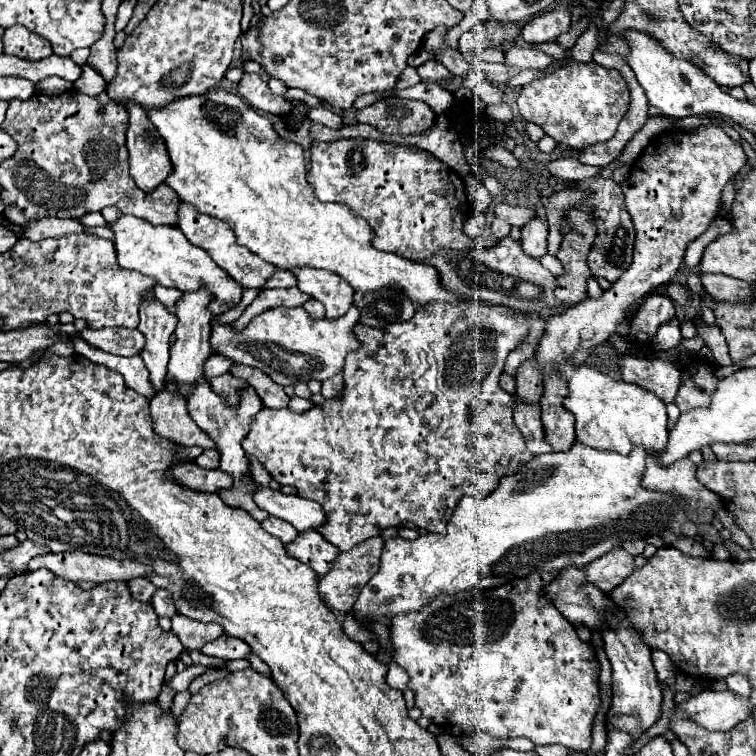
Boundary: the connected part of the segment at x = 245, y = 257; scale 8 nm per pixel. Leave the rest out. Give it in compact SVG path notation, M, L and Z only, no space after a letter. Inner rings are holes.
M183 202L179 208L179 228L193 244L199 244L207 252L211 252L211 258L219 266L227 268L227 272L231 272L231 276L235 276L235 280L239 280L239 284L243 284L245 288L255 288L261 292L265 288L265 282L271 278L271 272L275 272L273 264L261 260L251 250L235 244L235 236L227 228L227 224L223 224L221 220L215 220L213 216L203 216L203 214L195 212L195 208L191 208L189 204L183 204Z

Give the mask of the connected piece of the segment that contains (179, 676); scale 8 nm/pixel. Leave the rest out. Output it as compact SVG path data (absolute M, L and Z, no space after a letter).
M189 666L189 668L185 668L183 672L177 672L175 676L173 676L173 680L169 682L169 686L171 686L171 690L173 692L183 692L183 690L187 690L187 686L189 686L189 682L195 678L195 676L199 676L199 674L203 674L207 668L203 668L203 666Z

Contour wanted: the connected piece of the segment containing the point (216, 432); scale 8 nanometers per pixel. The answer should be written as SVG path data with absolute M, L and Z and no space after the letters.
M203 380L203 384L199 384L199 388L195 388L195 396L191 396L191 400L187 400L187 408L189 408L189 416L193 418L193 422L211 436L211 440L217 444L217 450L221 454L221 470L227 472L231 478L233 478L233 486L227 488L227 490L221 490L219 492L219 498L229 504L229 506L235 506L235 508L243 508L247 510L255 520L263 522L269 518L267 512L263 512L255 500L253 500L253 492L255 492L255 486L257 482L253 480L253 474L251 474L251 462L247 460L247 454L243 450L243 440L245 436L249 434L249 428L251 428L251 420L255 416L255 412L259 412L263 408L263 402L261 398L257 396L257 392L249 386L243 396L241 396L241 406L239 408L231 408L227 404L223 404L223 400L219 400L219 396L215 396L215 392L211 392L211 386L207 380Z

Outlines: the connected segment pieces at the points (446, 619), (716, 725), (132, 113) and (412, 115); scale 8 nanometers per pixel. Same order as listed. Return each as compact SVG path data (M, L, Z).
M533 572L525 578L513 580L511 584L503 584L499 588L491 588L487 592L471 590L471 592L459 592L459 596L439 596L439 600L433 600L427 608L421 608L419 612L395 616L391 620L391 638L395 646L393 660L405 668L409 674L409 688L415 692L415 706L423 712L425 718L429 718L435 726L441 728L453 728L459 726L465 736L475 732L485 732L495 738L529 738L535 744L561 744L569 750L587 750L591 746L591 724L593 718L601 706L599 698L599 660L595 654L595 648L591 644L585 644L579 640L577 630L571 622L565 620L561 612L553 606L553 602L545 596L543 588L557 576L557 572Z
M705 690L697 696L691 696L687 702L681 704L681 708L699 726L707 730L723 730L723 732L751 718L755 710L751 698L737 696L731 690L725 692Z
M125 104L129 112L129 128L127 128L127 150L129 150L129 166L131 166L131 178L135 184L145 192L151 194L159 184L165 182L165 178L173 172L173 164L167 154L165 140L157 132L157 128L151 124L147 112L139 104Z
M389 96L357 110L357 122L371 124L385 134L419 134L429 128L433 120L435 114L425 102L405 100L399 96Z

